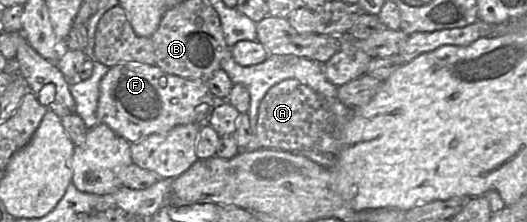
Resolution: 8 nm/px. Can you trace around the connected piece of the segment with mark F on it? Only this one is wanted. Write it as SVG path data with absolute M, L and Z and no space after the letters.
M121 62L109 68L100 81L97 118L98 123L106 124L117 135L134 143L151 134L165 133L178 125L207 123L217 103L218 100L209 90L206 81L172 75L157 65Z

